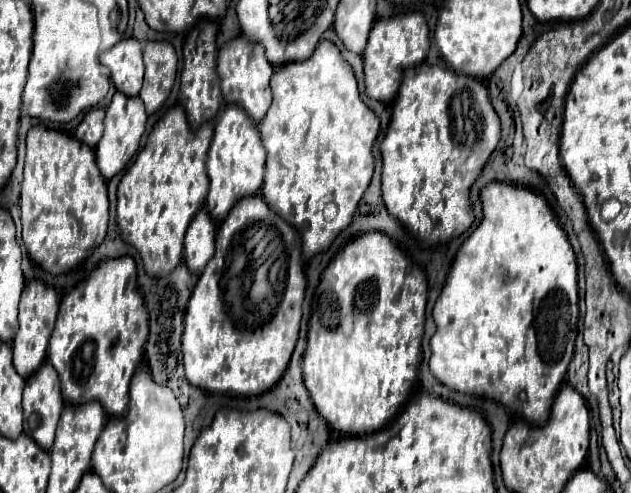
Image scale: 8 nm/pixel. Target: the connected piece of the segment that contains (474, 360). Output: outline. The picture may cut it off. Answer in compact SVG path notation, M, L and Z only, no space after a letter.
M493 180L481 190L479 200L483 220L457 250L441 296L433 308L437 332L429 342L431 372L451 390L485 394L507 408L517 408L529 422L545 424L553 396L563 384L575 348L579 316L575 252L567 232L541 192Z

